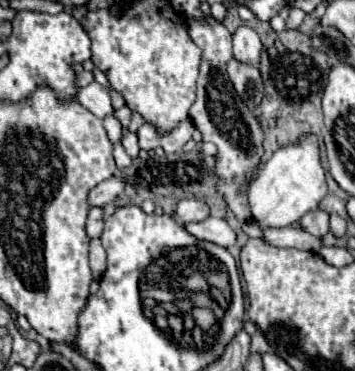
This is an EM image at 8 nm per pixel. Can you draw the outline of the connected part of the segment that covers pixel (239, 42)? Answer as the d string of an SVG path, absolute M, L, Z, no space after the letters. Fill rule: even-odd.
M243 25L233 33L233 53L235 59L241 63L251 63L251 65L259 65L259 55L261 55L261 39L259 35Z

